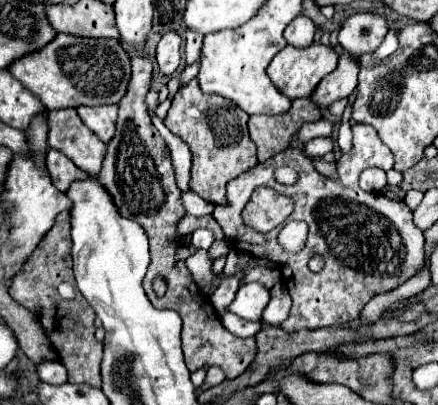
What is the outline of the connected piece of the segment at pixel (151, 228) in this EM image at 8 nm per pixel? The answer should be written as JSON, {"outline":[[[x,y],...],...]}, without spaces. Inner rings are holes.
{"outline":[[[132,58],[132,78],[128,82],[128,90],[118,104],[118,120],[116,132],[112,140],[106,144],[104,166],[100,170],[100,184],[112,194],[114,204],[120,214],[126,218],[134,218],[140,226],[144,226],[148,238],[152,240],[152,262],[148,266],[148,274],[144,278],[144,290],[154,308],[170,308],[180,312],[182,316],[182,352],[190,372],[206,366],[218,366],[224,370],[226,378],[232,380],[240,376],[256,358],[258,346],[254,338],[236,338],[230,334],[210,302],[200,296],[192,274],[184,266],[184,262],[174,260],[174,250],[180,244],[176,236],[176,222],[186,214],[180,204],[180,188],[174,180],[172,162],[162,156],[166,146],[164,138],[158,134],[148,116],[148,106],[144,104],[144,96],[150,88],[152,80],[152,62],[146,58]],[[154,276],[164,276],[168,282],[166,296],[158,298],[152,292]]]}

